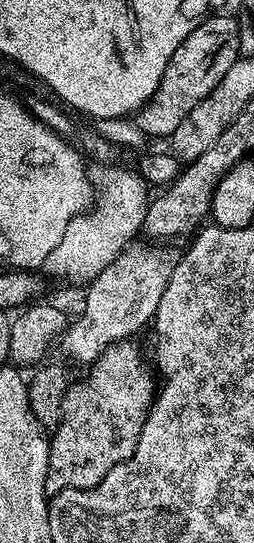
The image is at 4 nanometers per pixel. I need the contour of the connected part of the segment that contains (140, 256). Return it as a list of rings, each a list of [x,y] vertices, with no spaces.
[[[133,242],[98,277],[87,284],[84,295],[84,312],[73,318],[58,340],[58,351],[76,363],[91,365],[105,349],[115,343],[131,340],[144,326],[156,317],[158,301],[166,293],[170,273],[174,273],[177,252],[159,251],[159,246],[147,242]]]

